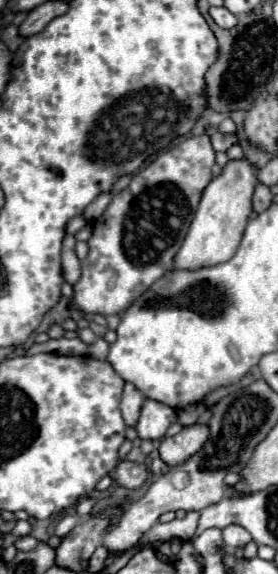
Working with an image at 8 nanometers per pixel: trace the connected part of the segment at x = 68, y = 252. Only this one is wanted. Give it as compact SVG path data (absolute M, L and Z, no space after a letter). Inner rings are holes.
M75 237L63 239L63 277L67 283L77 283L81 277L81 261L75 255Z

